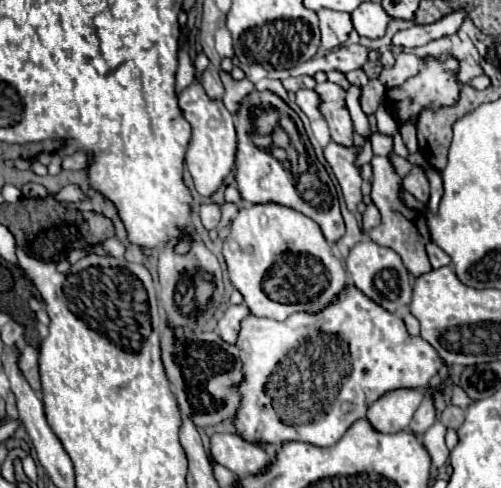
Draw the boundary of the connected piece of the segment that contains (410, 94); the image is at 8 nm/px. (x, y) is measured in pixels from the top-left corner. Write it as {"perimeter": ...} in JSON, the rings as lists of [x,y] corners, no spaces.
{"perimeter":[[[425,59],[417,77],[407,79],[403,83],[403,87],[395,87],[395,89],[387,91],[387,105],[393,113],[393,119],[399,123],[399,133],[401,133],[401,137],[403,137],[403,141],[405,141],[405,145],[411,153],[417,151],[419,145],[417,145],[417,139],[413,139],[415,137],[415,125],[409,125],[407,119],[411,115],[417,117],[425,107],[443,107],[443,105],[457,103],[461,85],[455,79],[455,71],[457,71],[457,61],[455,59],[441,59],[441,61]]]}

